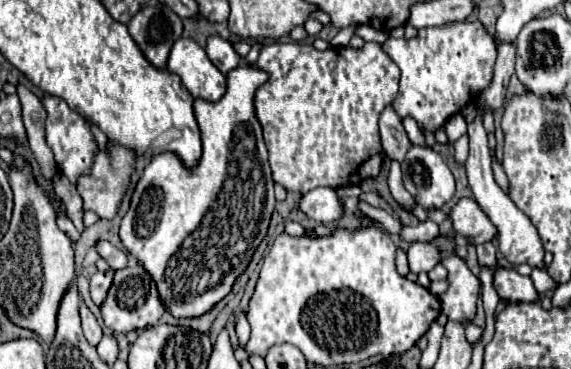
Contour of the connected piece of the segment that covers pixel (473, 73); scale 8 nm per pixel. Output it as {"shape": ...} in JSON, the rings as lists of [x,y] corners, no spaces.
{"shape":[[[455,22],[439,28],[421,28],[419,34],[413,40],[405,38],[393,38],[383,44],[383,52],[399,66],[401,78],[399,78],[399,92],[391,106],[395,108],[397,116],[403,120],[411,116],[421,130],[427,132],[437,132],[447,118],[469,106],[489,84],[491,84],[491,74],[497,58],[497,44],[495,40],[487,34],[481,22]]]}

